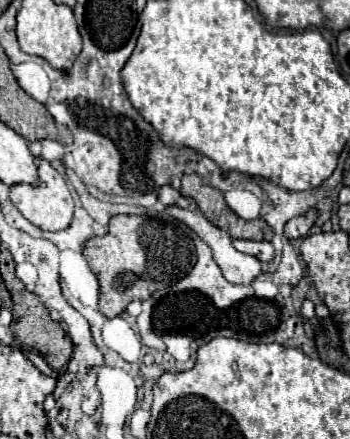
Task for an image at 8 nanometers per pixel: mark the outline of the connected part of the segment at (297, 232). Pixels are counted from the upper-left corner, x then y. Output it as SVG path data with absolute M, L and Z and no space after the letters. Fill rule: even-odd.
M309 209L307 213L289 219L287 225L285 225L285 237L287 239L305 237L309 233L309 229L315 225L315 219L317 219L317 211L315 209Z

